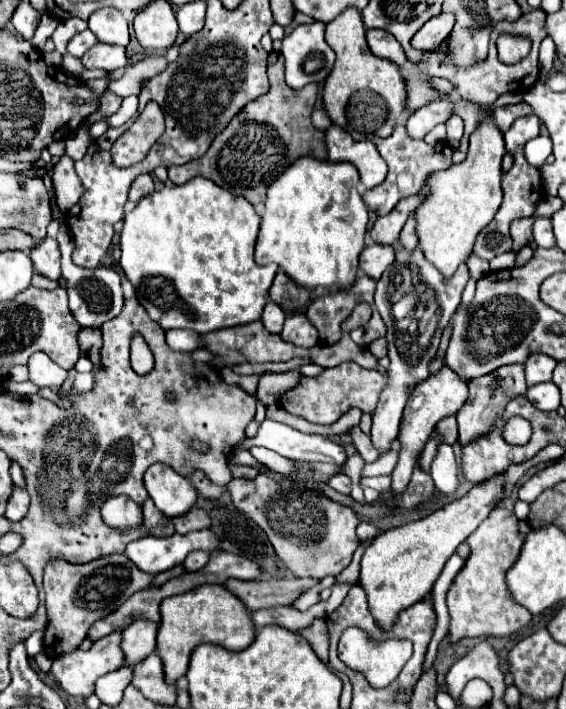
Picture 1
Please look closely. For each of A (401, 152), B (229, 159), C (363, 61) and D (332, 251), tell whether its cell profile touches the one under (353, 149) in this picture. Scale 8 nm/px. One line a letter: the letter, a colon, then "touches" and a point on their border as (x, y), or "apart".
A: touches (385, 163)
B: touches (325, 144)
C: touches (349, 133)
D: touches (351, 163)

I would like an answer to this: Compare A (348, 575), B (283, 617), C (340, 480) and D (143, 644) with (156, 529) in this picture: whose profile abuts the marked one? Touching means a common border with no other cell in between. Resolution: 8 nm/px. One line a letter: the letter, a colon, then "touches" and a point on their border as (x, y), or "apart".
A: apart
B: apart
C: apart
D: apart

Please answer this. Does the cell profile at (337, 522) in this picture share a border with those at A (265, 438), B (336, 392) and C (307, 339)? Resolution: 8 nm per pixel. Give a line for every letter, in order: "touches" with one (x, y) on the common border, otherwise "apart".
A: touches (301, 460)
B: apart
C: apart

